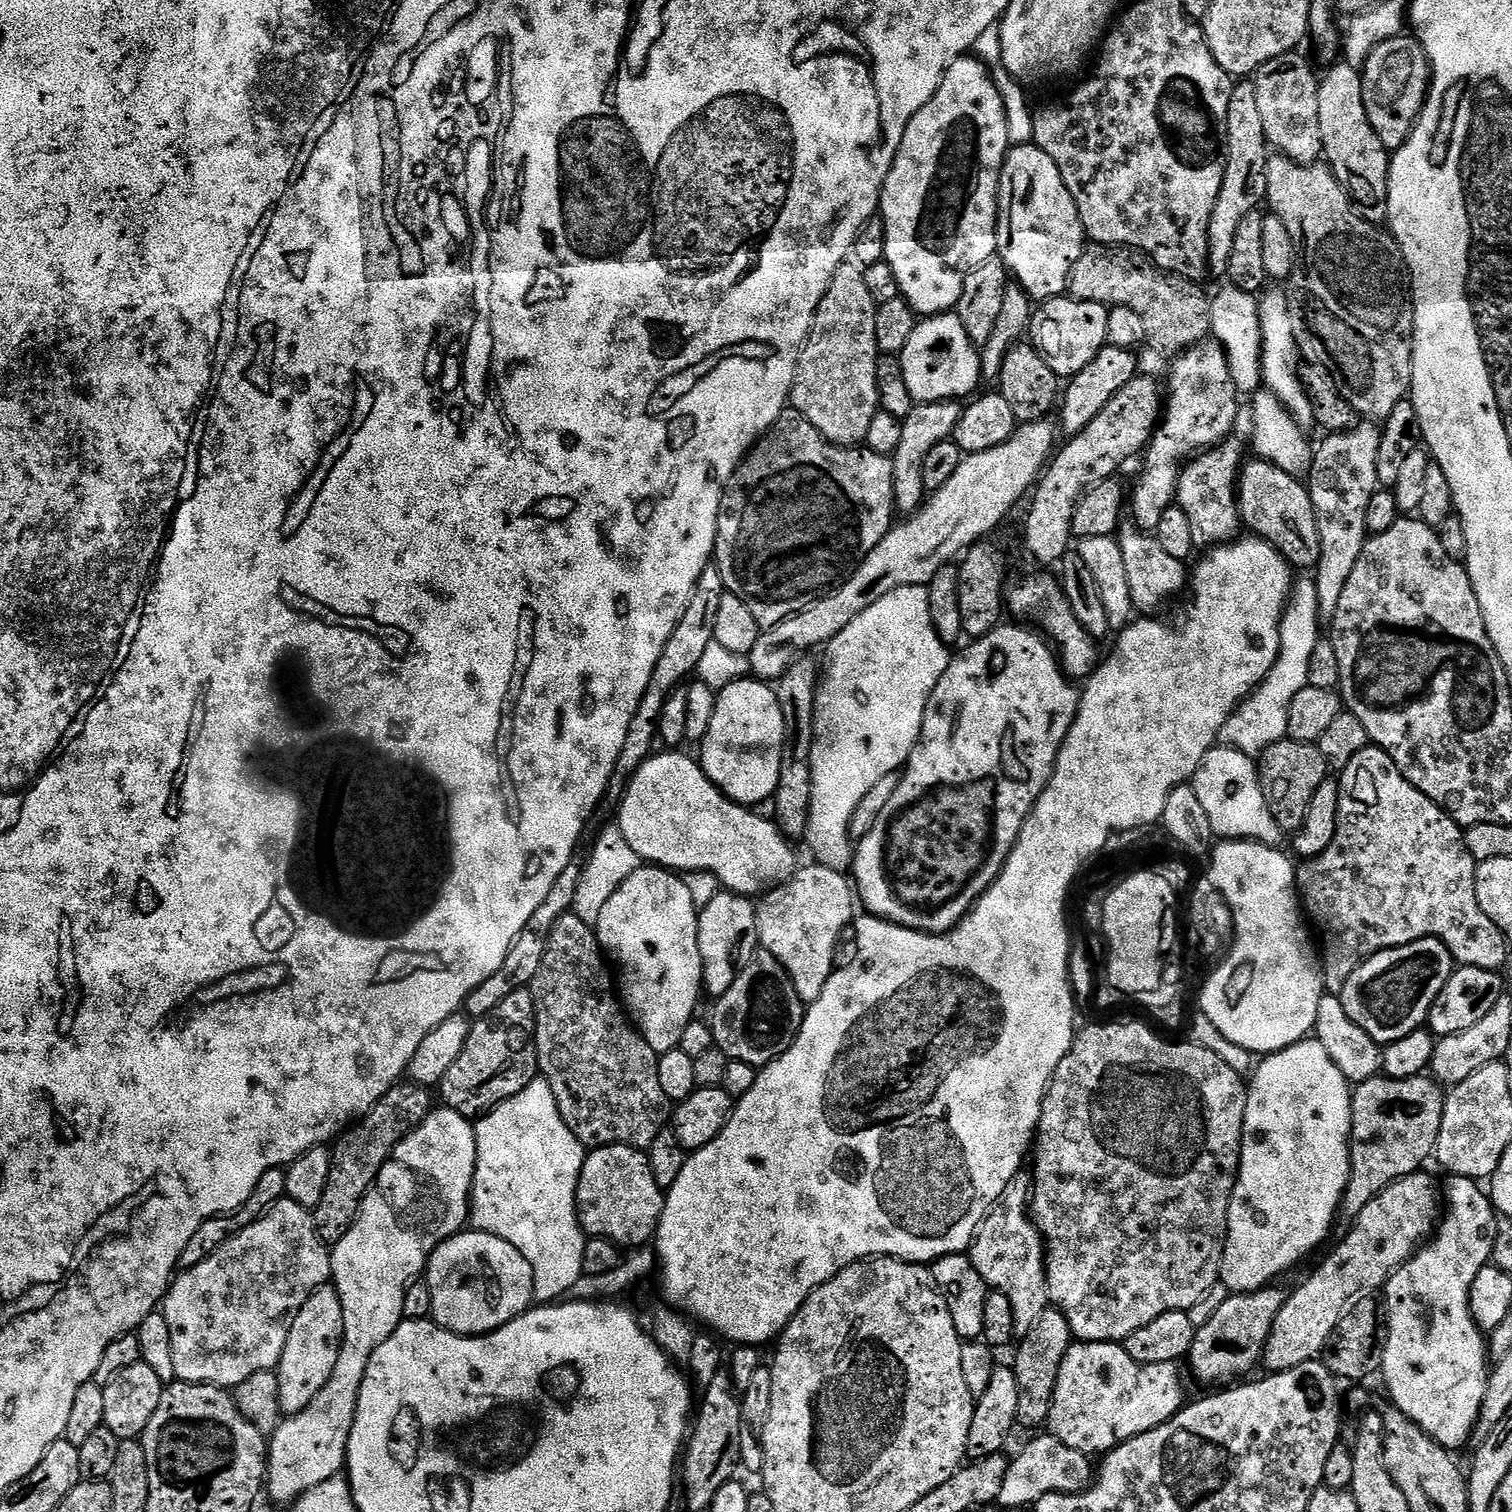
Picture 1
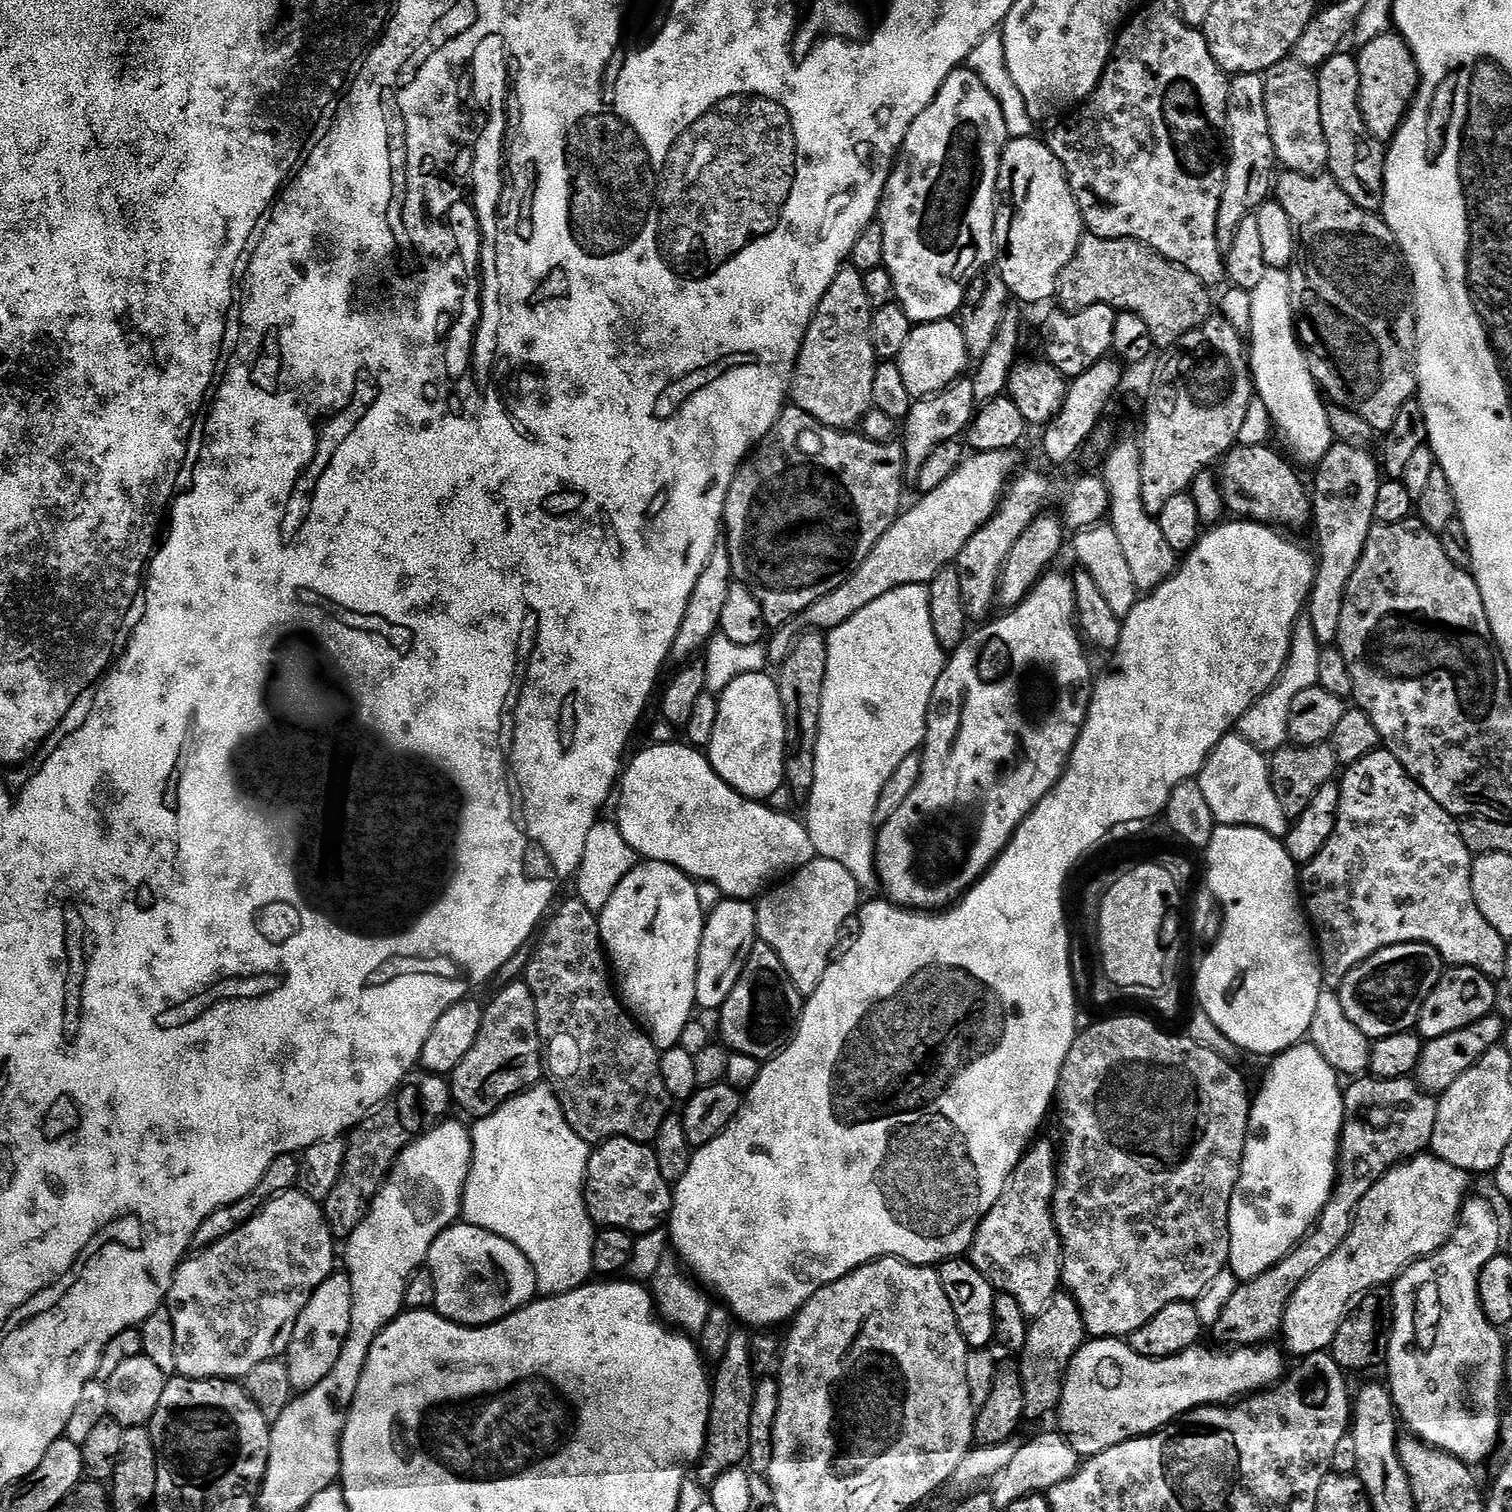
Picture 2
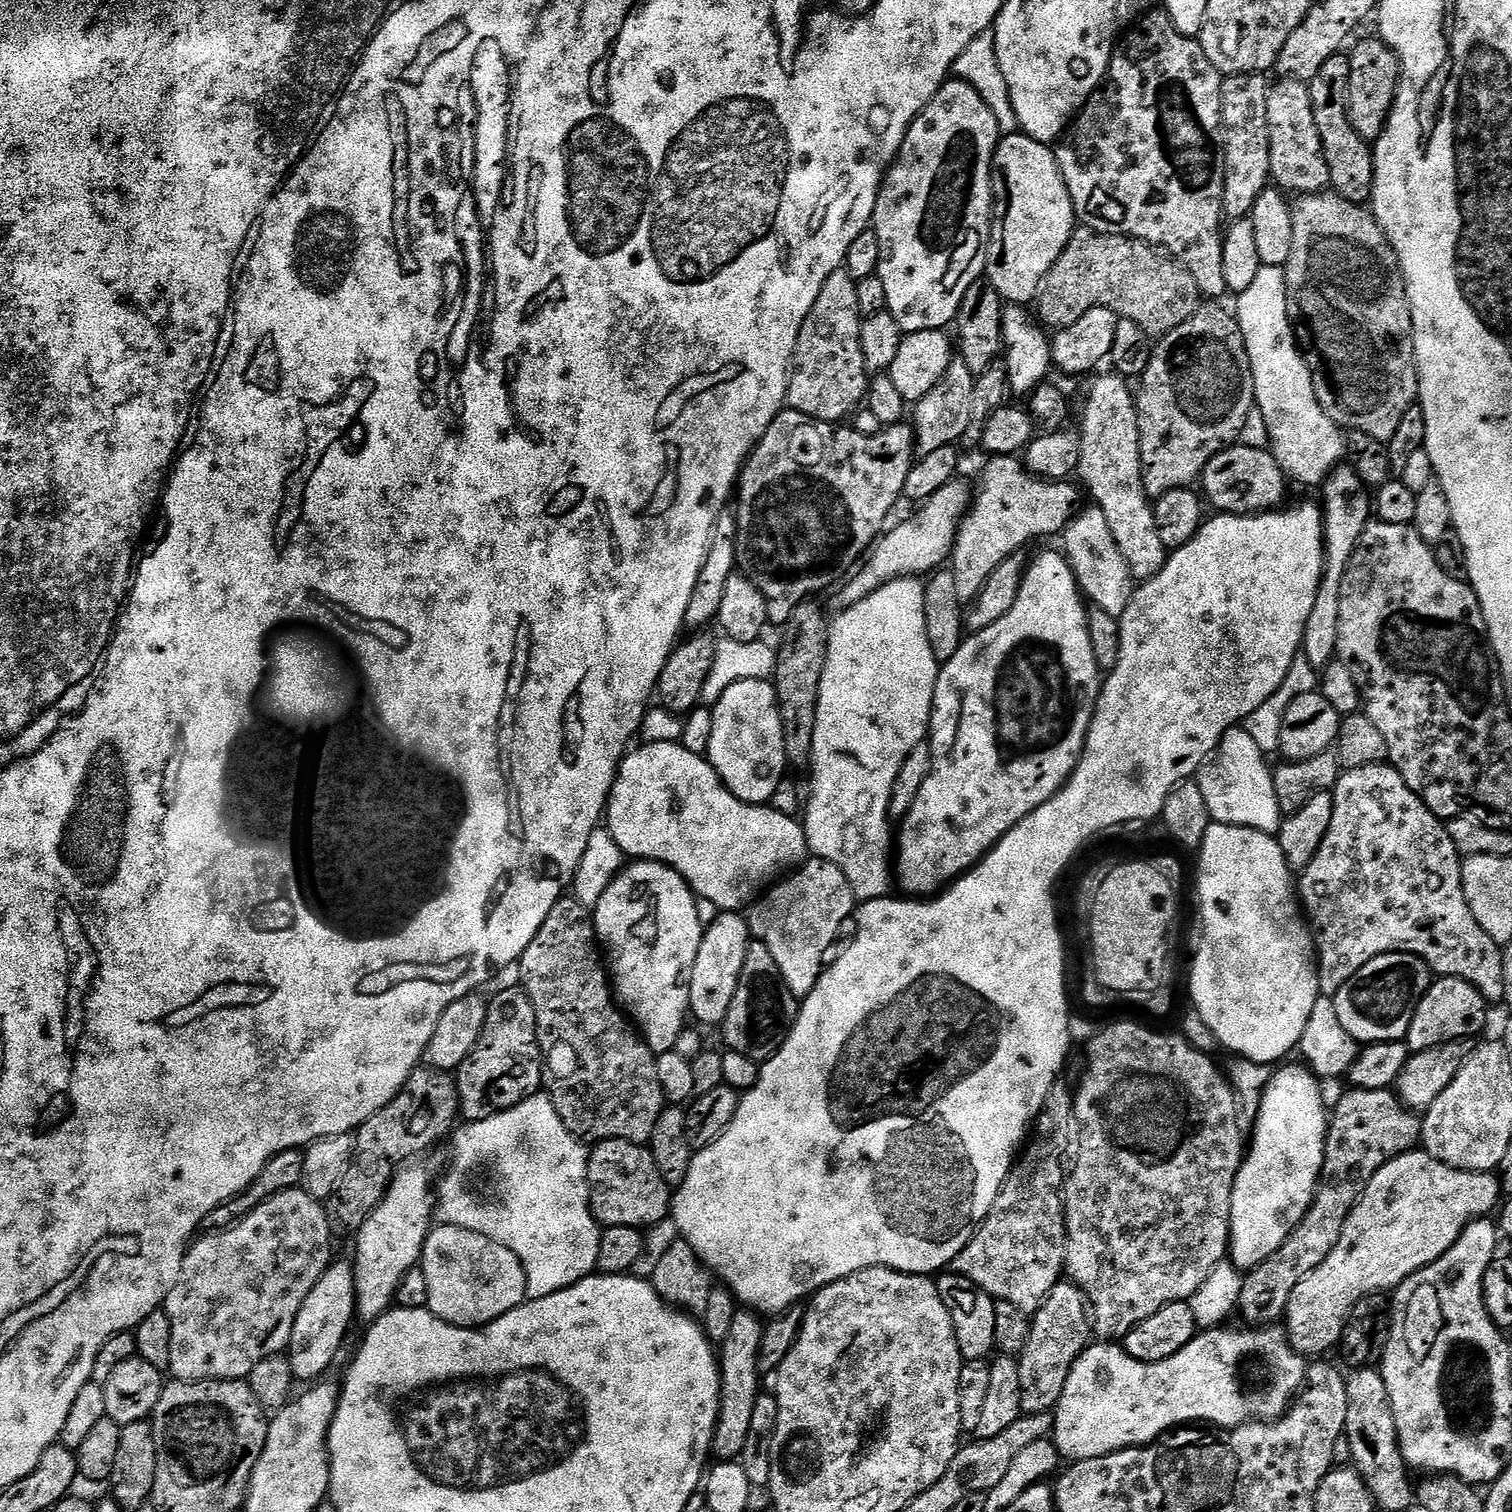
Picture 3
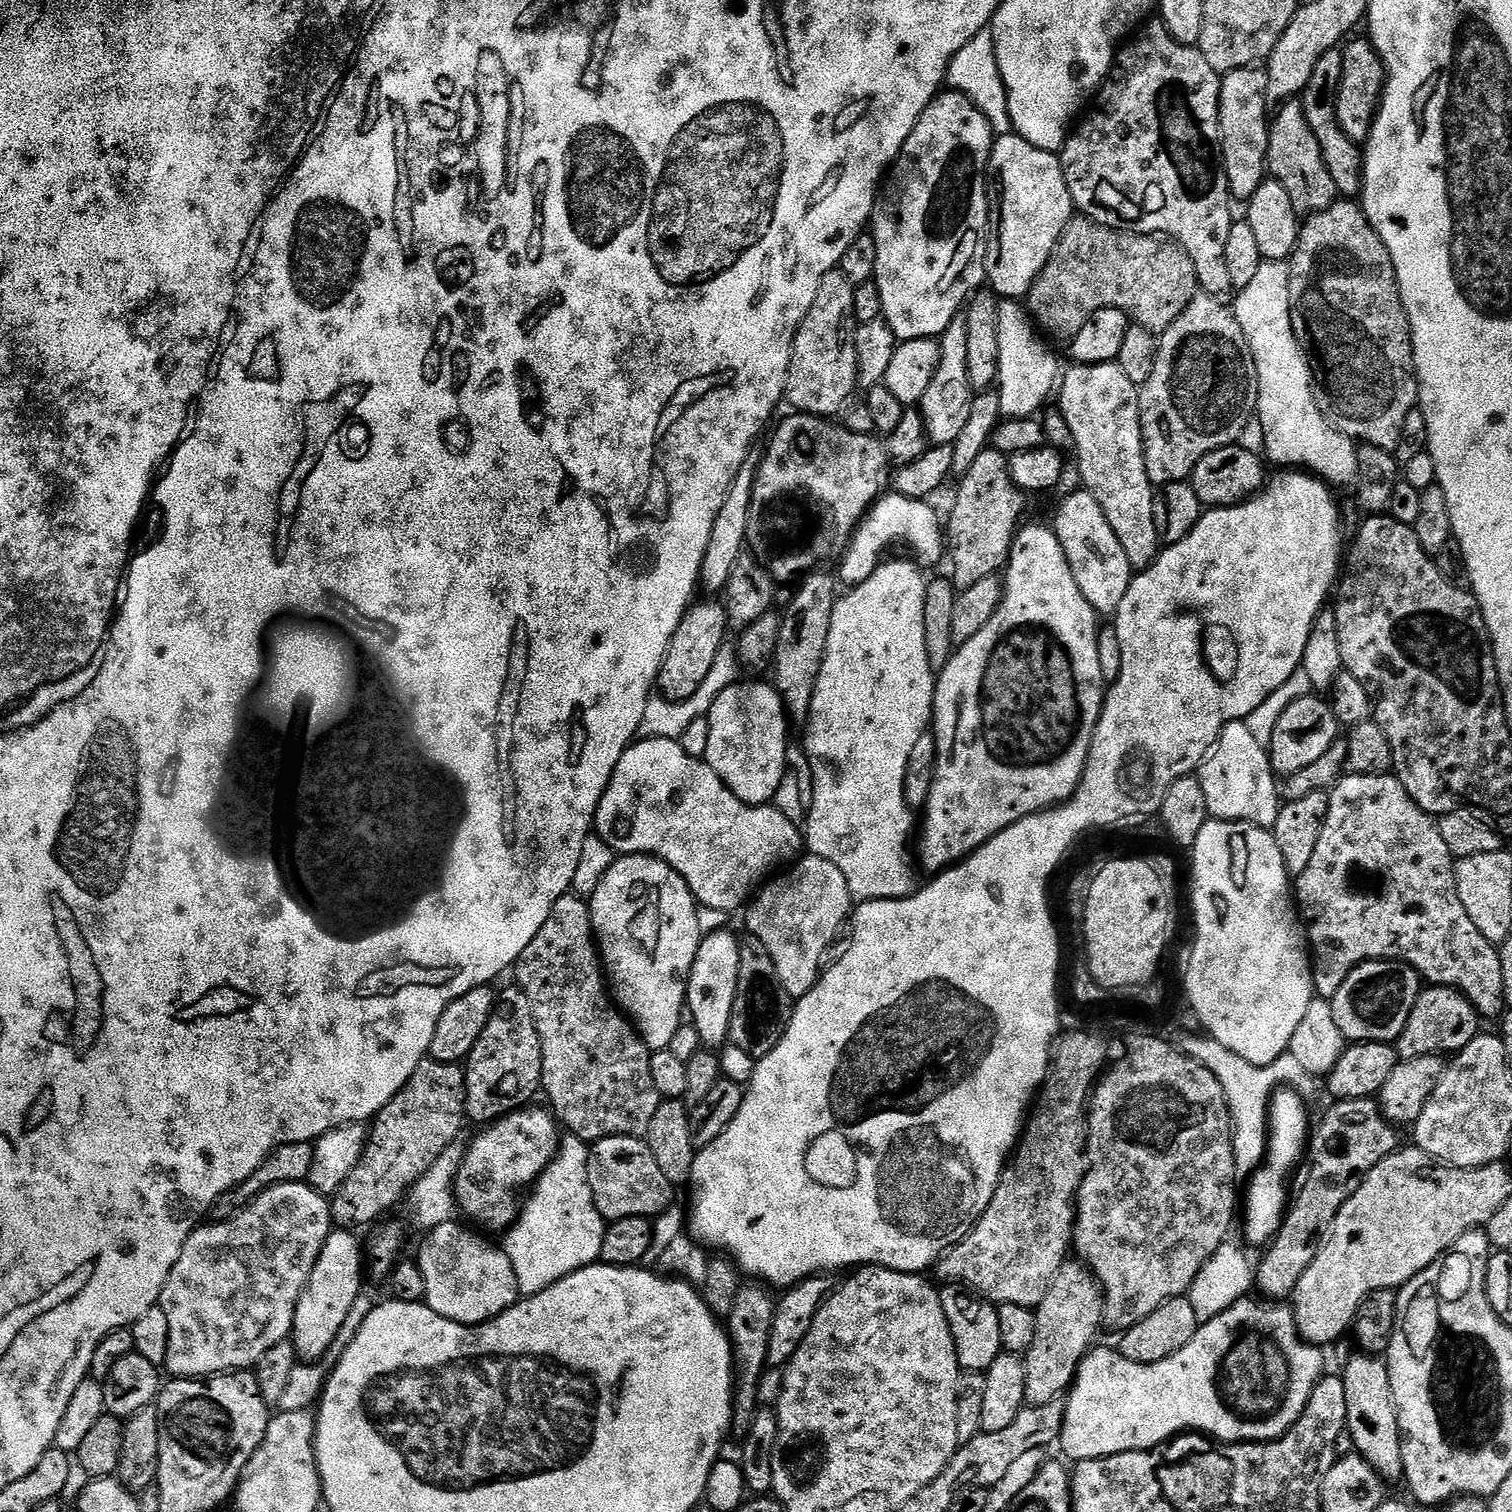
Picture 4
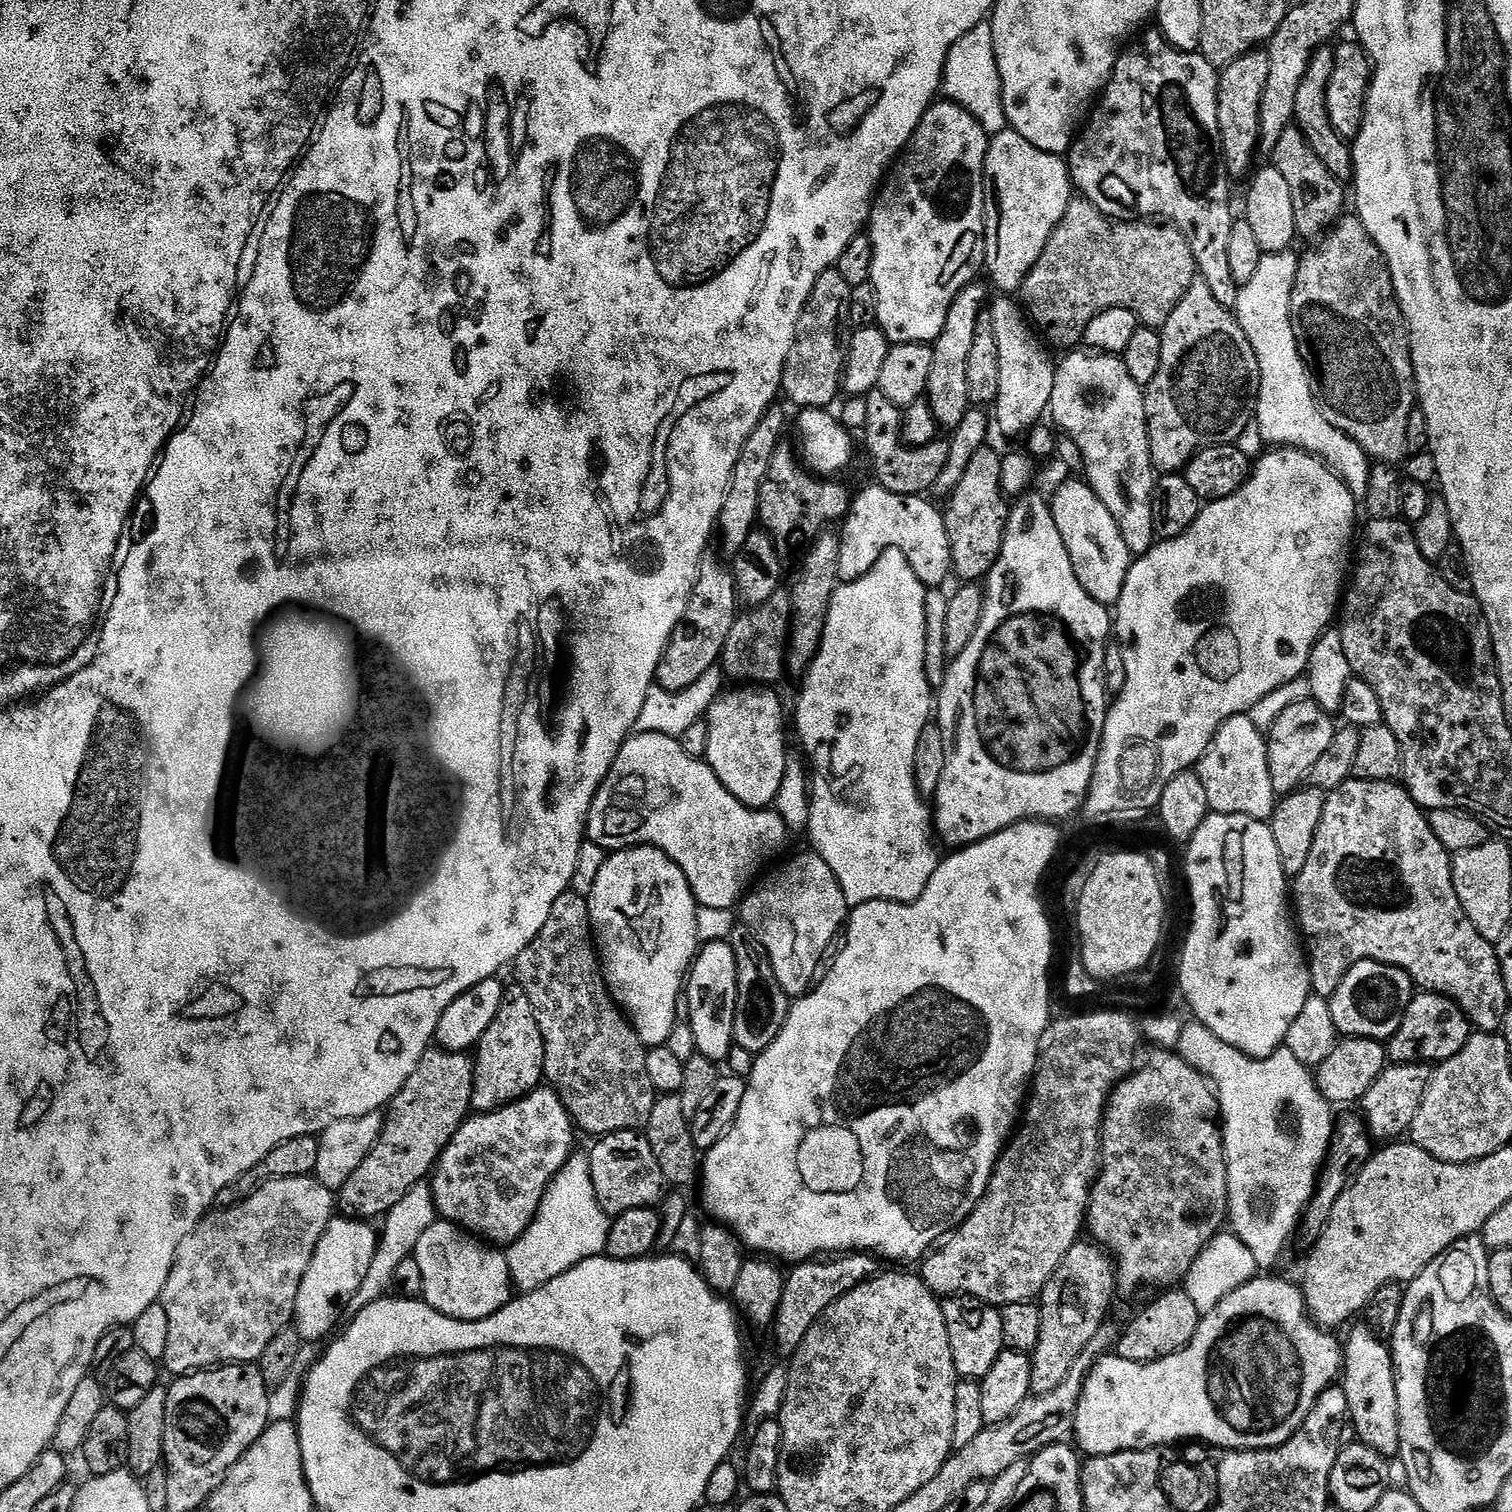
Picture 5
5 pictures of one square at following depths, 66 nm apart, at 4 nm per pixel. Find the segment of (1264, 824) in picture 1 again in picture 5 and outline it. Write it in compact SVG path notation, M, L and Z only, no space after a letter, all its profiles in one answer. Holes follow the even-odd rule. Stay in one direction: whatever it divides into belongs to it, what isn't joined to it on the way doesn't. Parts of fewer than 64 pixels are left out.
M1251 715L1230 718L1216 731L1212 745L1195 767L1206 789L1206 802L1212 812L1242 814L1255 820L1271 821L1278 803L1274 782L1270 782L1268 741Z

